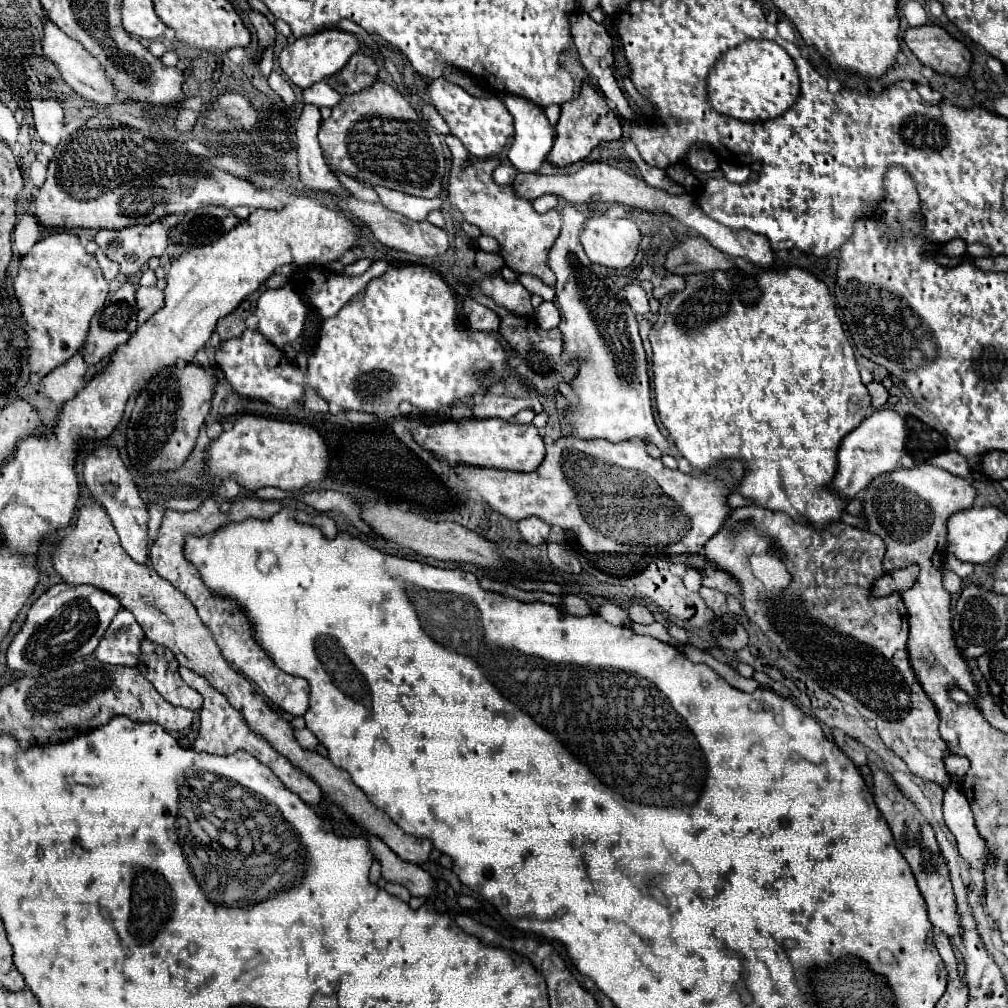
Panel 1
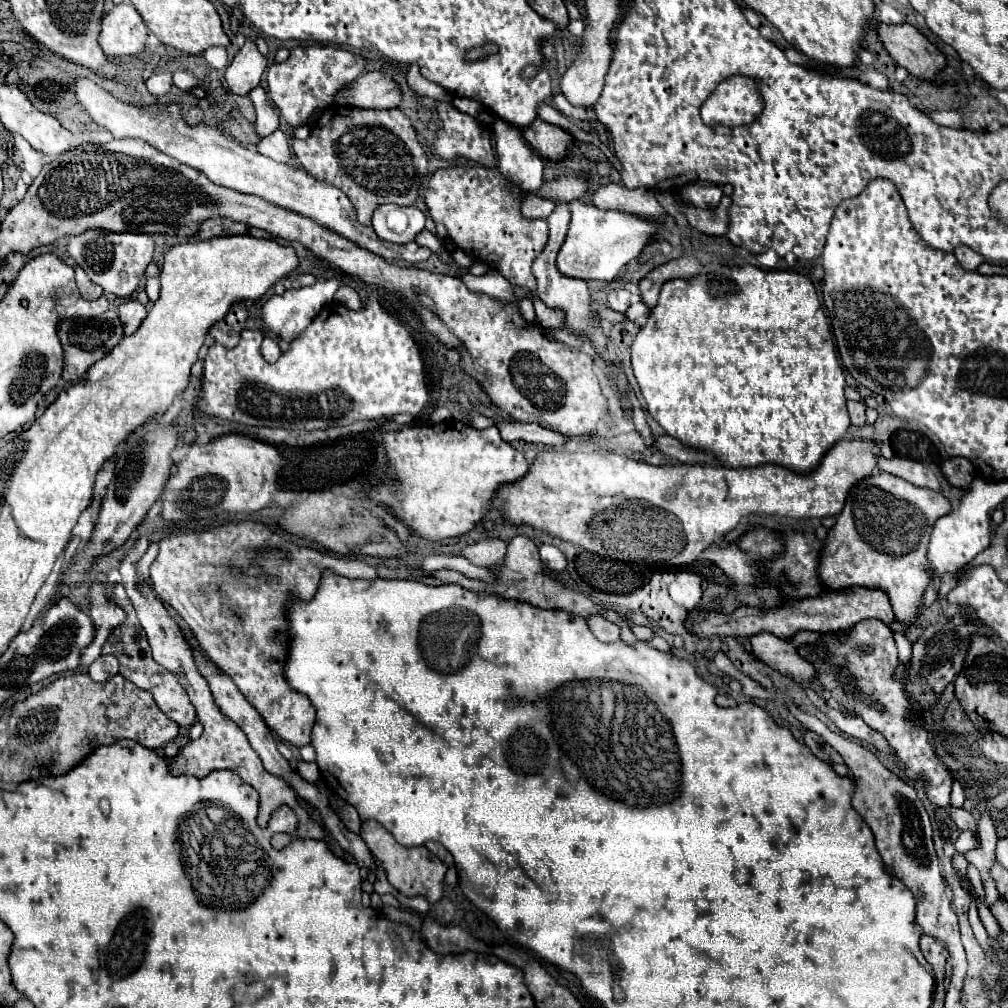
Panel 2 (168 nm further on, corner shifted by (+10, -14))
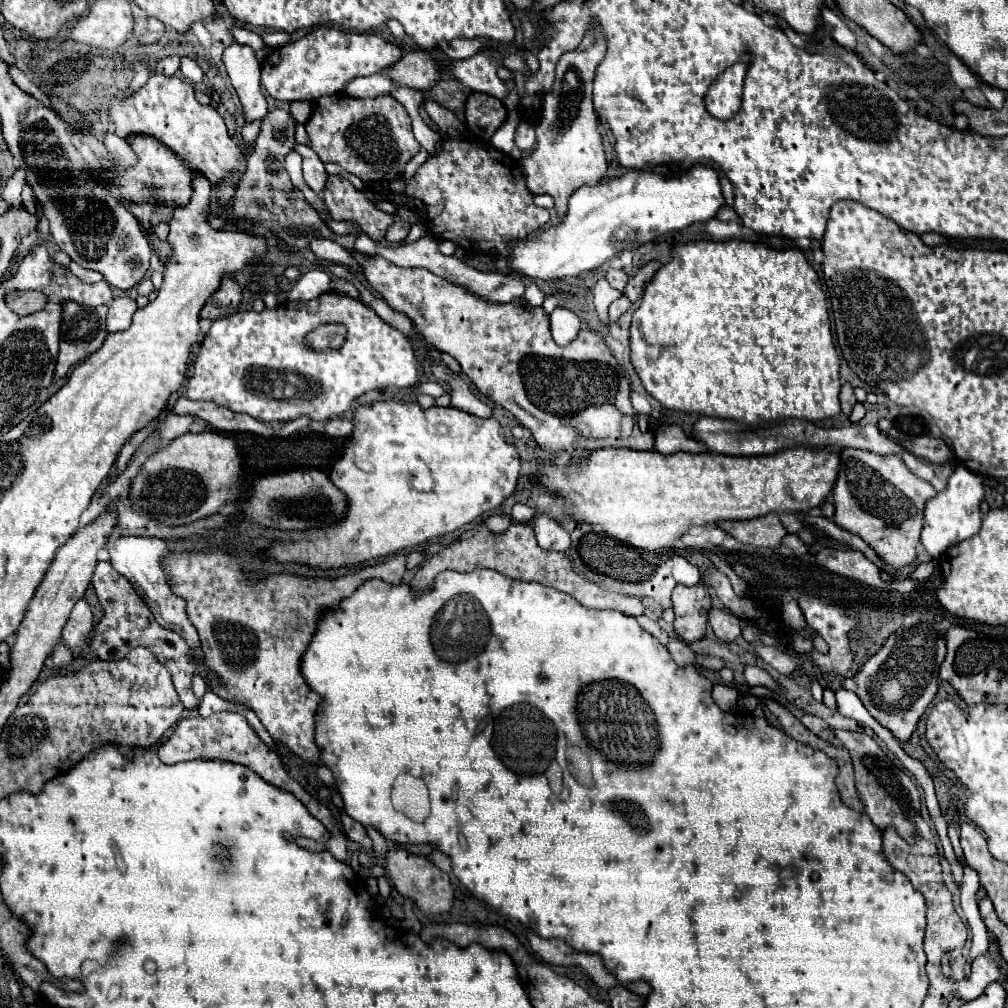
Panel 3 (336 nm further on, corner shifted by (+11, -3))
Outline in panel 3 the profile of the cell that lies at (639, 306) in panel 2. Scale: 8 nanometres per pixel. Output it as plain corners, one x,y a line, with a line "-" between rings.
620,297
620,299
616,299
612,305
610,305
610,323
612,321
616,321
624,311
628,311
632,307
632,301
628,301
628,297

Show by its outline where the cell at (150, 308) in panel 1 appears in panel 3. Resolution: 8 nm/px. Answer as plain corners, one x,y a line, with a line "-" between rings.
118,297
110,303
110,311
108,311
108,331
124,331
130,327
132,323
132,315
138,309
136,301
130,297

